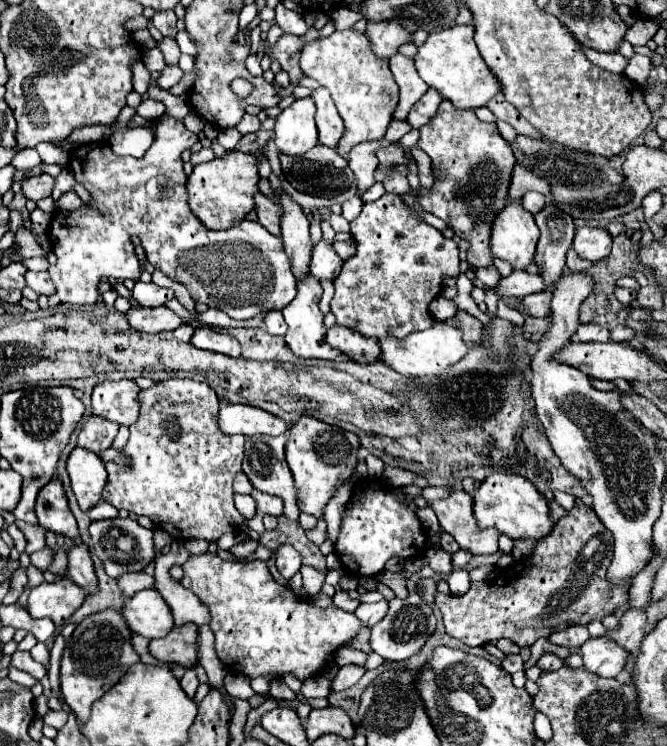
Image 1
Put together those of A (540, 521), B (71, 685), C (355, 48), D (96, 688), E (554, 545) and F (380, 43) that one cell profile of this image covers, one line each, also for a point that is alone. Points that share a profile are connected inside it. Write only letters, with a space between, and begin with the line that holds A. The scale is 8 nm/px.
A
B D
C
E
F

